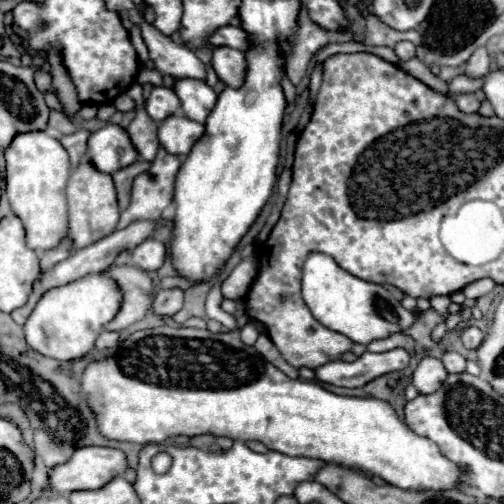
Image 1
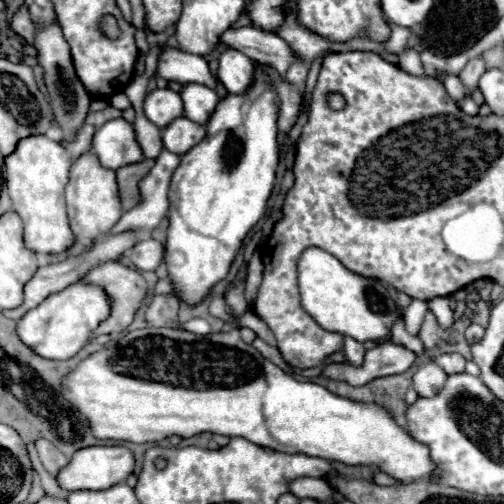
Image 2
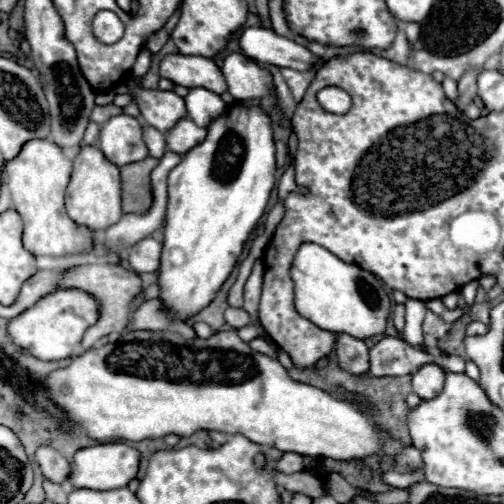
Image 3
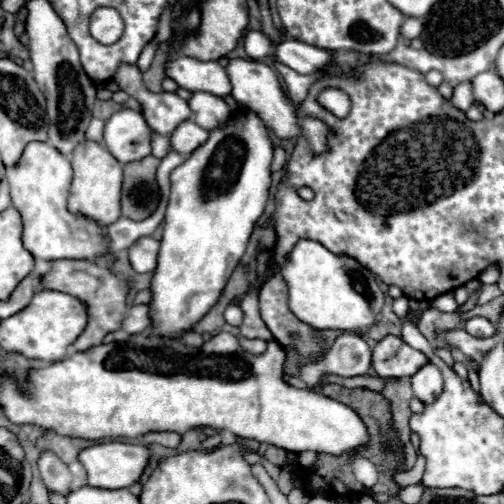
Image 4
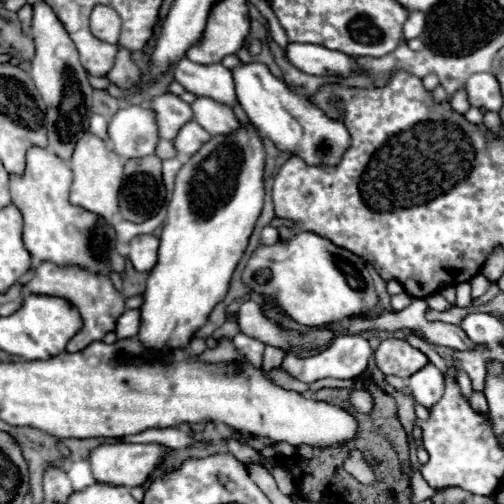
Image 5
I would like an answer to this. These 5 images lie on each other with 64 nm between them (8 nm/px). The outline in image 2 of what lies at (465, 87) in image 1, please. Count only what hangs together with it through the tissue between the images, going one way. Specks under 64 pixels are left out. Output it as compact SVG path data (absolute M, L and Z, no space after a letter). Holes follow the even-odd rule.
M446 76L444 88L446 88L446 92L448 92L448 96L450 96L452 100L458 102L458 100L464 98L464 86L460 84L460 78L458 78L458 76Z

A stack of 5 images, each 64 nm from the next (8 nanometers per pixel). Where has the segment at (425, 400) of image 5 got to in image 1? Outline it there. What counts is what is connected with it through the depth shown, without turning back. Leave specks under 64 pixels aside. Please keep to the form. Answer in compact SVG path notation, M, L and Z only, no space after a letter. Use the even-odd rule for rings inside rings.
M428 356L414 370L412 384L416 386L416 390L420 394L432 394L432 392L436 392L444 384L446 376L448 376L448 372L446 372L444 364L438 358L430 358Z

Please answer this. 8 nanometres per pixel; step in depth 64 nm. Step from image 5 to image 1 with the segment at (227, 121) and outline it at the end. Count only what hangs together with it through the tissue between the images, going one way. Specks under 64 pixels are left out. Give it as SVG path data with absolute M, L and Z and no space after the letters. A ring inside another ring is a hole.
M176 80L174 92L178 94L180 102L182 102L182 110L190 120L196 120L200 124L206 122L208 114L212 112L212 108L216 106L214 98L214 90L202 82L202 80Z

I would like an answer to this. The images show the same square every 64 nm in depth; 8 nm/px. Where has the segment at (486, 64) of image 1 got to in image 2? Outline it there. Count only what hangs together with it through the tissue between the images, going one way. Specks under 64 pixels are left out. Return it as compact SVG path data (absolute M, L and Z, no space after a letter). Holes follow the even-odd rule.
M470 60L466 64L466 68L460 72L460 80L462 80L468 96L474 94L474 90L478 88L478 80L484 74L484 70L486 70L484 68L484 60Z

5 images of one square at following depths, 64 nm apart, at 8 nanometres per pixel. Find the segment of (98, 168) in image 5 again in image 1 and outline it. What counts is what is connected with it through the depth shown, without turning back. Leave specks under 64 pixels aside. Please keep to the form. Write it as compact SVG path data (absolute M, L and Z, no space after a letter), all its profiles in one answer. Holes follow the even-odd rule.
M84 158L80 160L78 168L72 172L68 180L66 196L68 196L68 214L70 214L70 238L74 240L76 248L86 248L88 244L94 244L96 240L114 232L120 210L116 202L116 188L110 174L96 170L94 164Z

